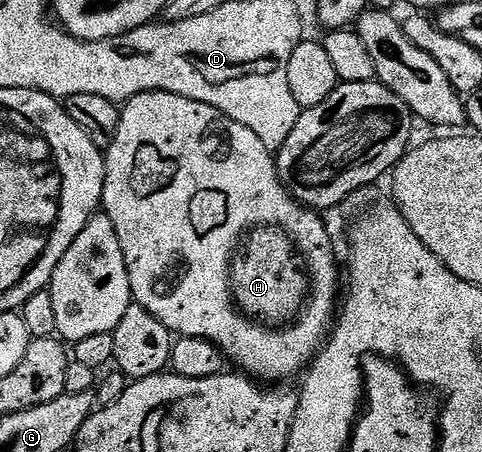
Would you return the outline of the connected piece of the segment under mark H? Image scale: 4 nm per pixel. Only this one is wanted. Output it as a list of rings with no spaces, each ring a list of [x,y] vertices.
[[[144,92],[124,101],[119,134],[115,134],[115,142],[111,142],[104,157],[103,212],[111,218],[115,234],[119,234],[119,246],[123,246],[123,258],[127,262],[127,274],[135,303],[143,306],[143,310],[155,314],[155,318],[159,318],[159,322],[163,322],[163,326],[167,326],[167,330],[178,337],[194,336],[210,340],[219,346],[230,365],[236,366],[244,375],[258,382],[289,382],[296,372],[304,373],[326,343],[335,324],[335,313],[339,308],[337,256],[333,253],[329,228],[321,221],[322,213],[306,208],[285,189],[271,149],[263,146],[263,142],[259,142],[259,137],[247,130],[247,126],[239,126],[239,122],[215,110],[215,106],[207,106],[203,102],[195,102],[170,92]]]

